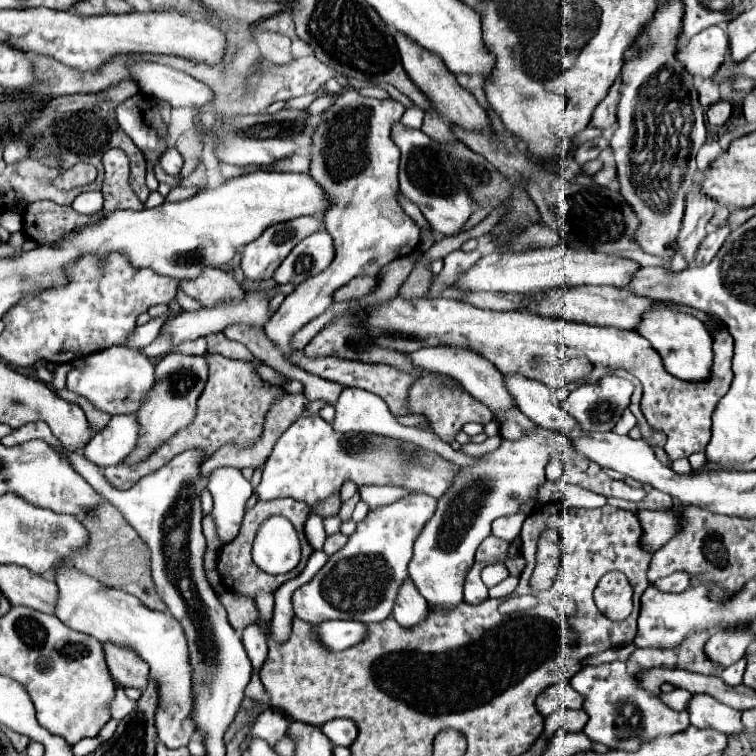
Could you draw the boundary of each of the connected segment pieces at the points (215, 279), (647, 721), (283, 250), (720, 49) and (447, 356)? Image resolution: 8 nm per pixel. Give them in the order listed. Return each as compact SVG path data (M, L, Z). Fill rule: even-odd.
M206 268L198 278L194 280L182 280L182 290L196 298L202 306L213 307L217 302L238 300L244 296L242 286L224 270L218 268Z
M610 662L600 666L584 666L570 682L574 690L586 696L584 710L590 716L584 728L586 736L610 750L636 752L642 744L652 742L658 736L672 736L690 726L688 712L676 712L668 708L656 694L642 690L634 680L634 674L628 672L626 664Z
M300 216L300 218L294 218L290 222L280 222L280 224L274 224L270 228L266 228L262 232L262 236L258 240L250 242L244 248L244 252L242 252L242 270L244 270L244 274L250 280L270 280L272 274L274 274L274 270L290 254L290 250L300 240L304 240L306 236L318 232L318 228L320 228L320 220L316 216Z
M714 26L702 30L688 44L680 46L678 60L682 60L690 74L708 78L718 72L718 66L726 60L728 52L730 42L726 30L722 26Z
M422 348L412 354L412 360L422 370L452 376L464 386L464 390L468 390L478 402L488 406L498 416L504 414L508 408L514 408L514 398L510 398L504 376L488 360L482 360L482 356L474 356L474 352L462 352L462 348Z

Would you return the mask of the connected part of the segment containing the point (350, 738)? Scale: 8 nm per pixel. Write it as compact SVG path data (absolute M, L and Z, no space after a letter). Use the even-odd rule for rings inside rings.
M330 720L322 724L320 730L324 736L330 738L334 746L346 746L346 748L356 740L358 734L358 728L352 720Z

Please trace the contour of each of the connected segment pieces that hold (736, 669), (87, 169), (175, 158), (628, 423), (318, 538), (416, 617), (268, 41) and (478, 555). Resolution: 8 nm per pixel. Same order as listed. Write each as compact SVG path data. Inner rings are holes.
M740 660L738 664L732 664L726 672L722 672L722 680L724 680L728 686L738 686L738 684L742 684L744 666L746 666L744 660Z
M76 164L70 170L64 170L56 180L54 186L70 190L76 186L84 186L84 184L91 184L97 177L97 170L91 164Z
M170 148L166 154L160 158L160 166L168 176L178 176L182 170L182 156L176 148Z
M626 410L626 412L622 414L622 418L618 420L618 424L614 426L614 430L612 430L612 432L616 432L616 434L628 434L634 426L636 426L636 418L632 416L632 412L630 412L630 410Z
M310 514L306 520L306 538L314 550L322 550L326 542L326 534L322 528L322 518L316 514Z
M408 580L408 584L404 584L400 588L392 618L402 628L414 628L420 622L424 622L426 616L428 616L428 604L426 604L426 600L422 600L422 596L418 596L414 584L410 584L410 580Z
M258 32L256 42L262 56L274 64L290 64L294 60L294 54L290 52L290 40L286 40L284 36L272 32Z
M488 536L475 553L476 562L495 563L504 558L504 552L508 548L508 542L496 538L496 536Z

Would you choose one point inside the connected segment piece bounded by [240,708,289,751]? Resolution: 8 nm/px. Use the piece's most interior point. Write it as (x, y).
(271, 725)

